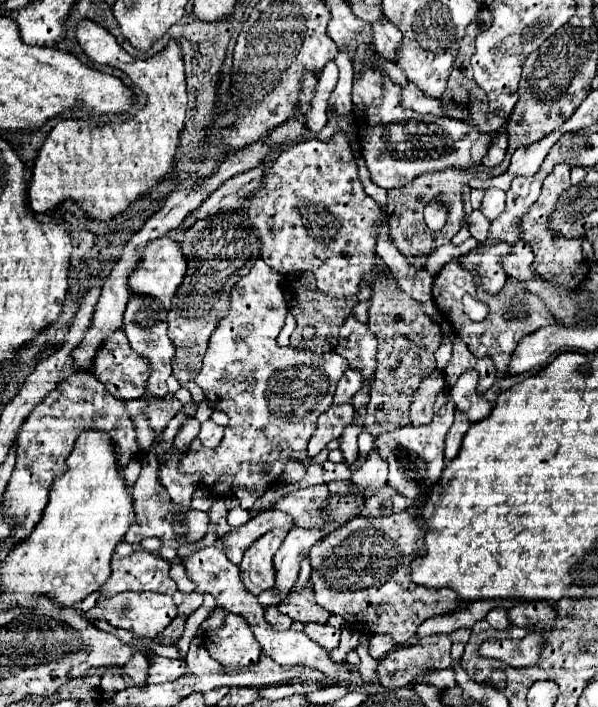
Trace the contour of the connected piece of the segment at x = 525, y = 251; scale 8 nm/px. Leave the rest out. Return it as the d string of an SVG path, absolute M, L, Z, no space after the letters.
M516 241L516 243L512 243L510 253L500 263L508 277L534 279L536 275L532 273L532 261L534 261L532 249L528 245L524 245L524 241Z

